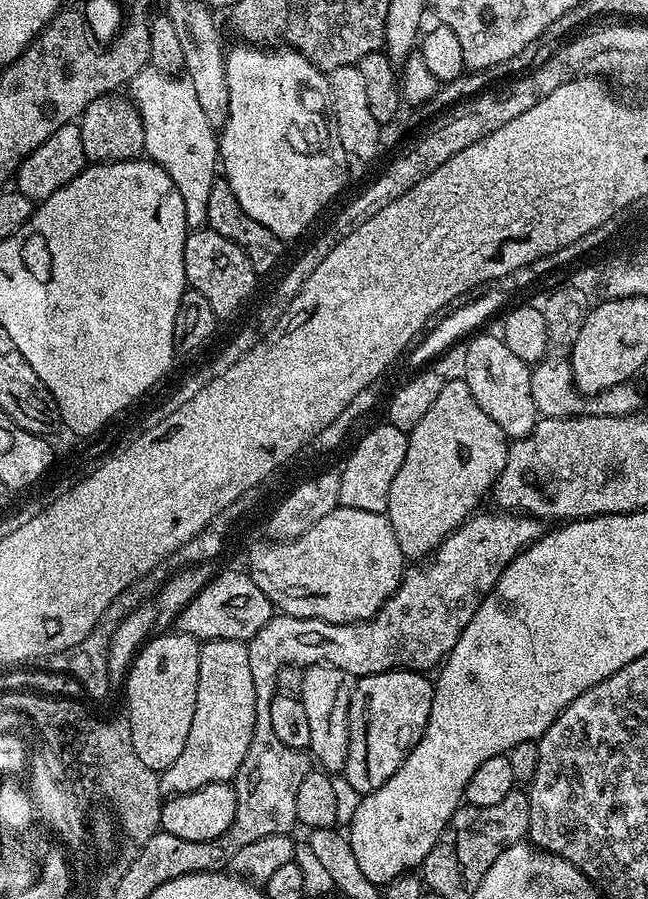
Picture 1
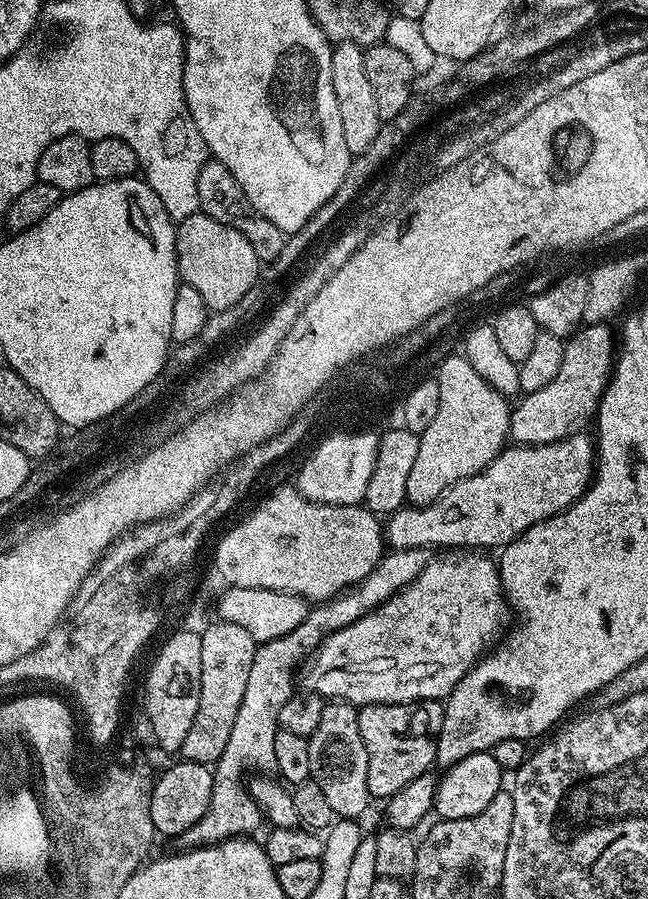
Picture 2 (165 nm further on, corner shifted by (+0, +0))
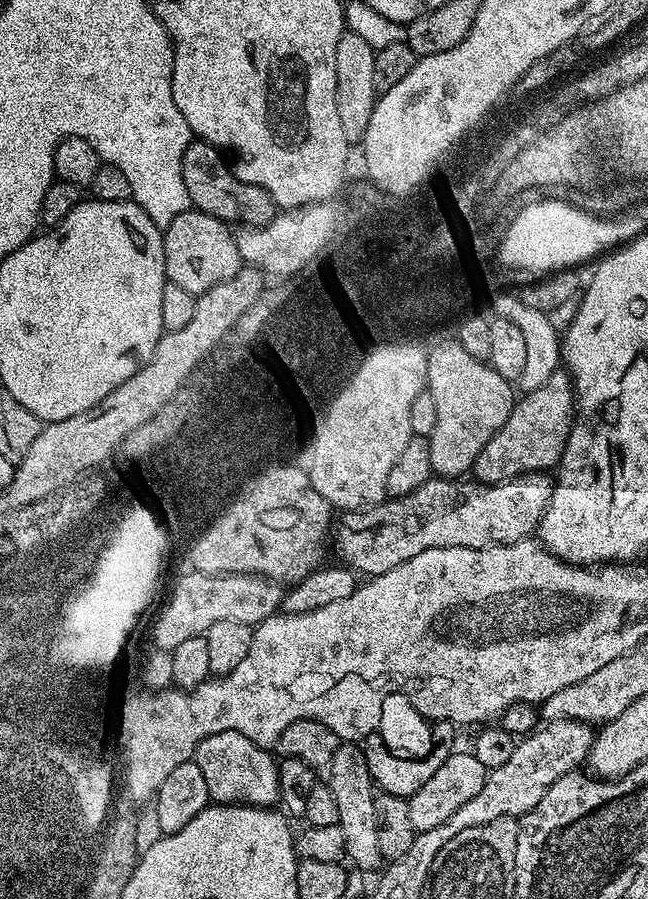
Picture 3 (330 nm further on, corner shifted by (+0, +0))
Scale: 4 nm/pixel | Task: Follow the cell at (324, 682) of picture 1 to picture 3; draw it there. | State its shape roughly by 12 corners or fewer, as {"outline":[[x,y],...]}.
{"outline":[[341,743],[328,789],[347,859],[379,869],[376,792],[363,747]]}

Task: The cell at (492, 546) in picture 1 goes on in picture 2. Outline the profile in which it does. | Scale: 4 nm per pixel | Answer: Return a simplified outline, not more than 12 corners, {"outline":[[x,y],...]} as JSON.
{"outline":[[385,551],[362,582],[257,647],[214,790],[181,849],[248,838],[249,774],[276,772],[278,713],[323,637],[358,622],[429,563]]}

